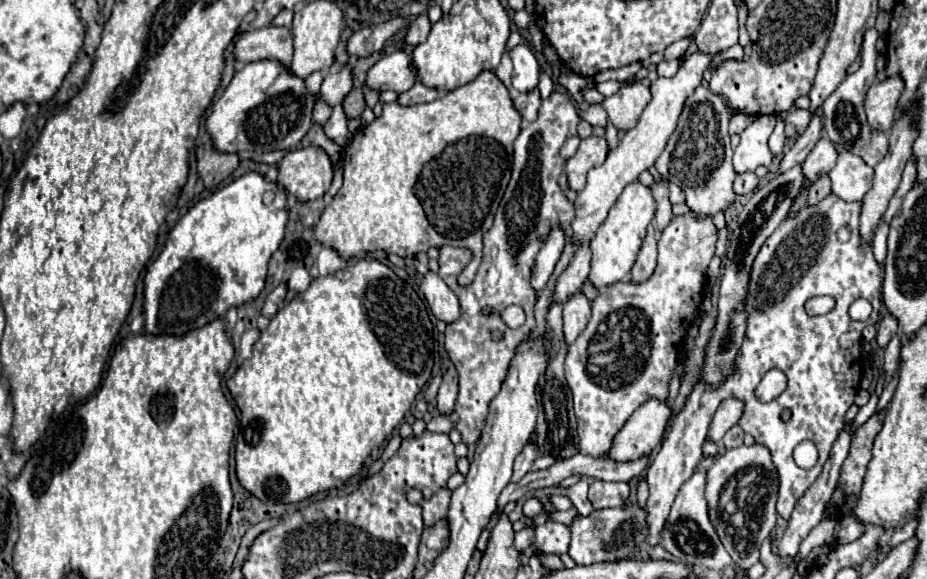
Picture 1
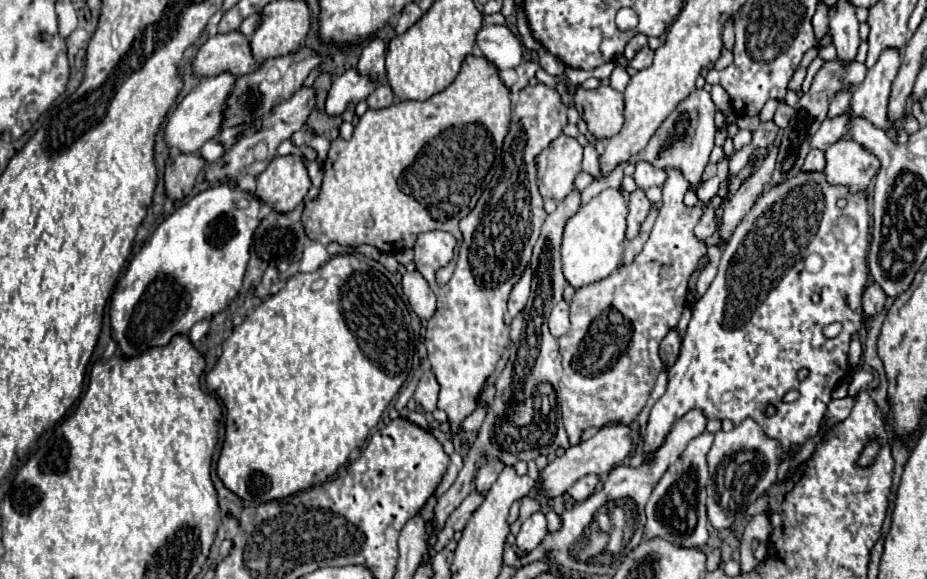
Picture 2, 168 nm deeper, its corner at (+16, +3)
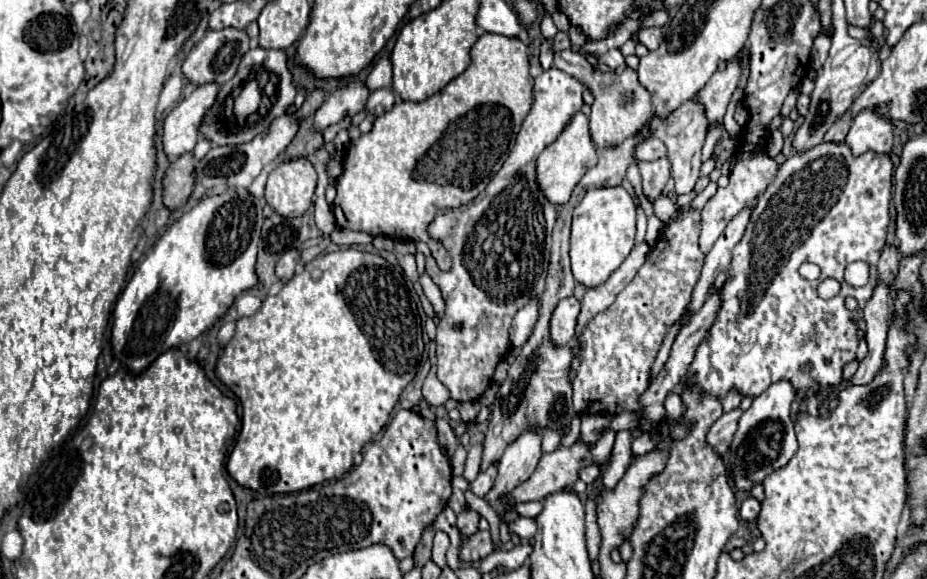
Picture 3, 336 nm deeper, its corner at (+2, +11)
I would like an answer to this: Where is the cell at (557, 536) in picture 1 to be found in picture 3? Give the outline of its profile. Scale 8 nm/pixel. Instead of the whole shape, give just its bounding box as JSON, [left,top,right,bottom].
[508,518,536,540]

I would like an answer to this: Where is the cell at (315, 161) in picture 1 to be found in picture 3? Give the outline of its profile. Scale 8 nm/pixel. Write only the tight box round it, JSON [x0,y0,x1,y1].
[266,158,316,216]

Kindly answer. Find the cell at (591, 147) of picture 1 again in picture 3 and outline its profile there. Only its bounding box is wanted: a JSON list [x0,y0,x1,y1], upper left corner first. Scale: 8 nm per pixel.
[536,112,598,204]

